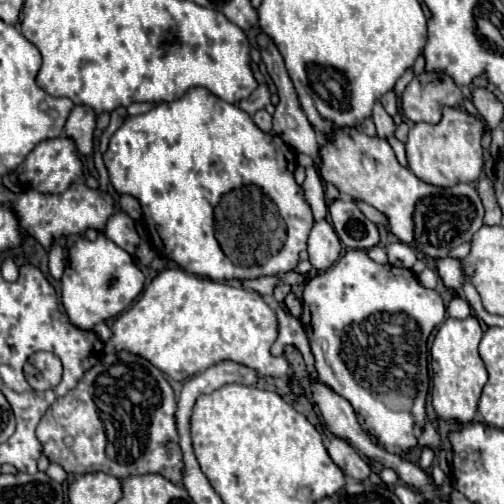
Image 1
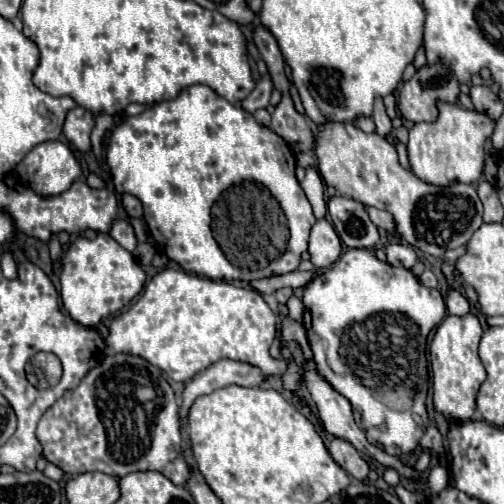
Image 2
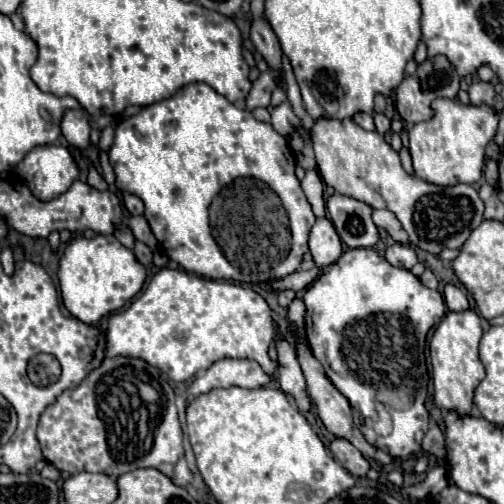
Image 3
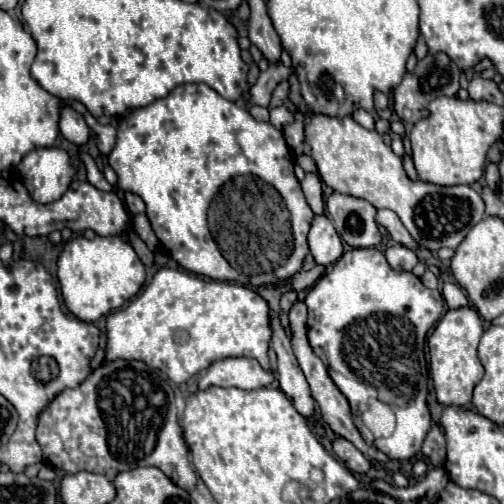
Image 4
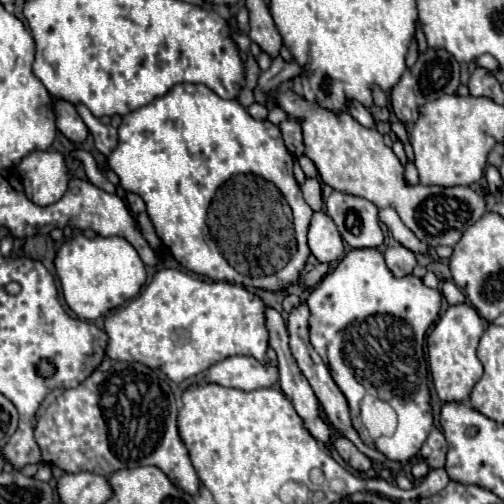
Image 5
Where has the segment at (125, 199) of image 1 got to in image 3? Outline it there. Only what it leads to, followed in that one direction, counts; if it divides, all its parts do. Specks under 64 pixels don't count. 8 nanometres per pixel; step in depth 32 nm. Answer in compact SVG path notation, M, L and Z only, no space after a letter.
M124 194L124 208L130 212L130 216L142 216L144 214L144 204L138 196L134 194Z

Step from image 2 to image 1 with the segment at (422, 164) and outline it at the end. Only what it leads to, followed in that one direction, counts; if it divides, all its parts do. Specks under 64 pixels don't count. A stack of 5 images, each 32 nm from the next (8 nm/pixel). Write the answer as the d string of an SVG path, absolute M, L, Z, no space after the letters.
M444 108L442 122L432 126L426 122L418 122L410 128L406 140L406 158L408 168L424 182L432 186L450 188L460 182L476 182L482 170L482 136L484 120L470 116L464 110Z

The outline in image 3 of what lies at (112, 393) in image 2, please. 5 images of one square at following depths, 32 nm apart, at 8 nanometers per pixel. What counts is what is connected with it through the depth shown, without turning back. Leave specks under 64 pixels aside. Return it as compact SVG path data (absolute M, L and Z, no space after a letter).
M116 356L104 358L74 390L64 390L52 406L44 410L38 424L38 442L44 458L58 470L68 474L78 472L102 472L110 478L118 478L138 468L156 468L164 472L174 484L188 486L194 482L194 474L184 460L182 426L178 420L178 408L174 404L174 390L162 378L160 370L140 358Z

